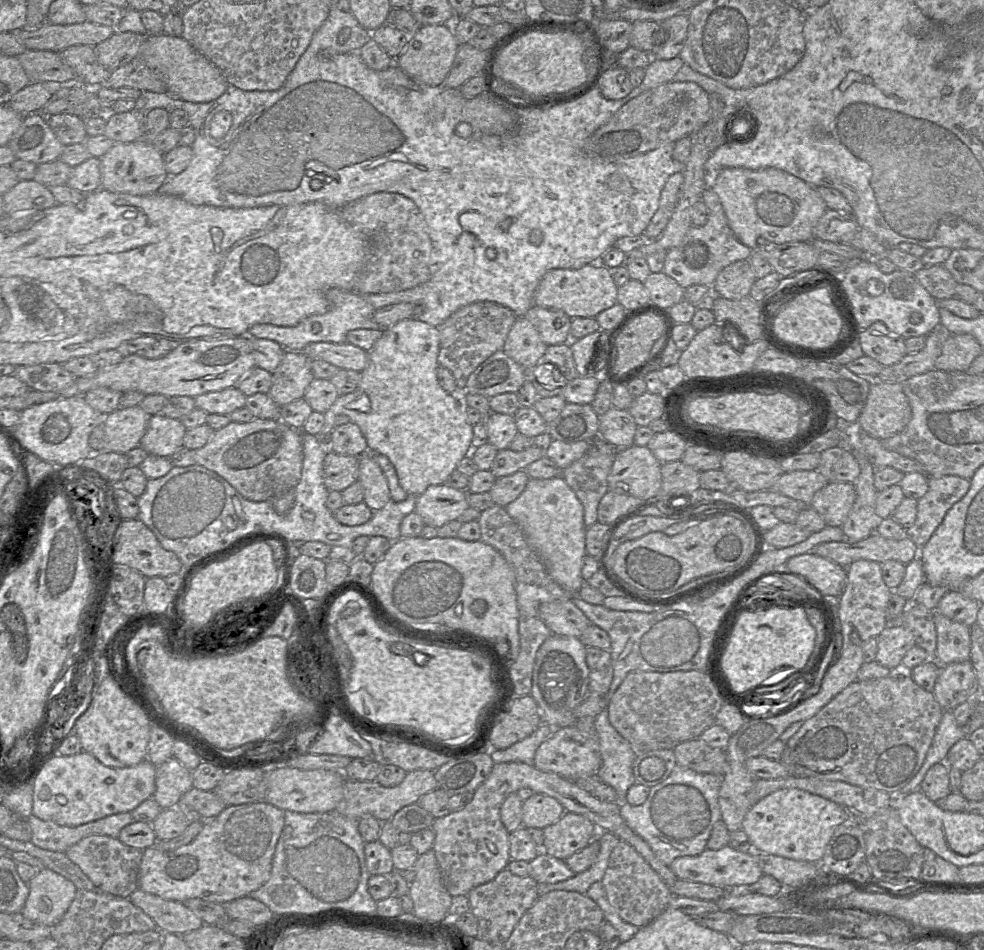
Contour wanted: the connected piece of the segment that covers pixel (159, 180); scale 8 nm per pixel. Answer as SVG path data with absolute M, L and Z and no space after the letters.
M137 140L131 143L116 143L100 157L101 188L131 195L156 193L169 177L164 155L151 142Z

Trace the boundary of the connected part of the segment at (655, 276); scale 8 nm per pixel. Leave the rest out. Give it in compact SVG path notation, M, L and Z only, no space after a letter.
M663 272L652 273L643 282L650 302L670 309L684 298L684 290L673 278Z

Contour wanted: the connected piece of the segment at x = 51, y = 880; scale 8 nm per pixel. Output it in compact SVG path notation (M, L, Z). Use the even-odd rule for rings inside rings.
M48 868L40 869L27 884L29 894L21 913L47 926L54 926L62 919L77 892L70 880Z

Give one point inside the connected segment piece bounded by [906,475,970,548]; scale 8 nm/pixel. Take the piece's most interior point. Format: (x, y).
(943, 492)

